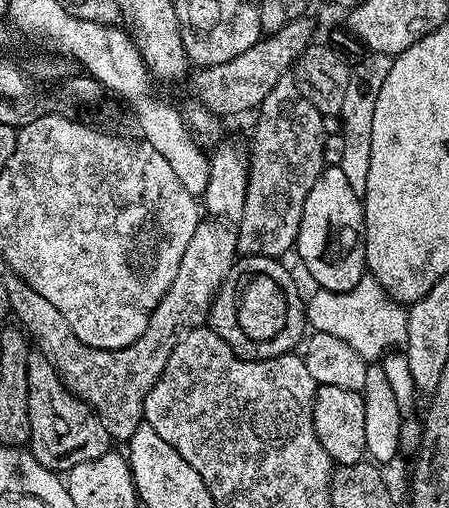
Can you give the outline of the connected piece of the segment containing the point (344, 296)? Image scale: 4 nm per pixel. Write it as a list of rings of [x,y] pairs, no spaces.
[[[363,275],[352,290],[317,288],[315,292],[306,303],[307,324],[314,331],[330,333],[347,341],[367,361],[379,360],[392,345],[405,346],[408,333],[407,310],[384,291],[373,275]]]

